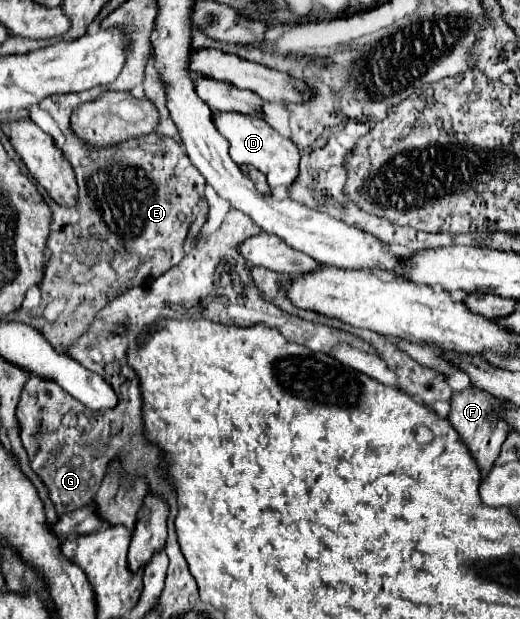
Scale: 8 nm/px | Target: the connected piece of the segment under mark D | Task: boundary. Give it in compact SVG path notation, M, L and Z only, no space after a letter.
M219 112L213 114L213 124L221 136L231 142L231 158L235 164L251 164L267 176L269 186L289 186L297 178L299 170L299 150L289 140L275 132L265 120L253 118L239 112Z

